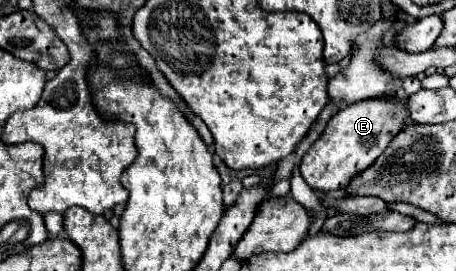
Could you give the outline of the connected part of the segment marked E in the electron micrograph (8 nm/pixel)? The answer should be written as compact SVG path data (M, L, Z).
M376 97L374 101L358 101L358 105L346 105L328 121L322 135L302 157L300 173L304 181L312 189L320 191L334 191L346 187L354 175L370 167L370 163L384 153L386 145L396 137L396 133L402 131L408 121L408 105L402 97L398 103L382 101L382 97Z

